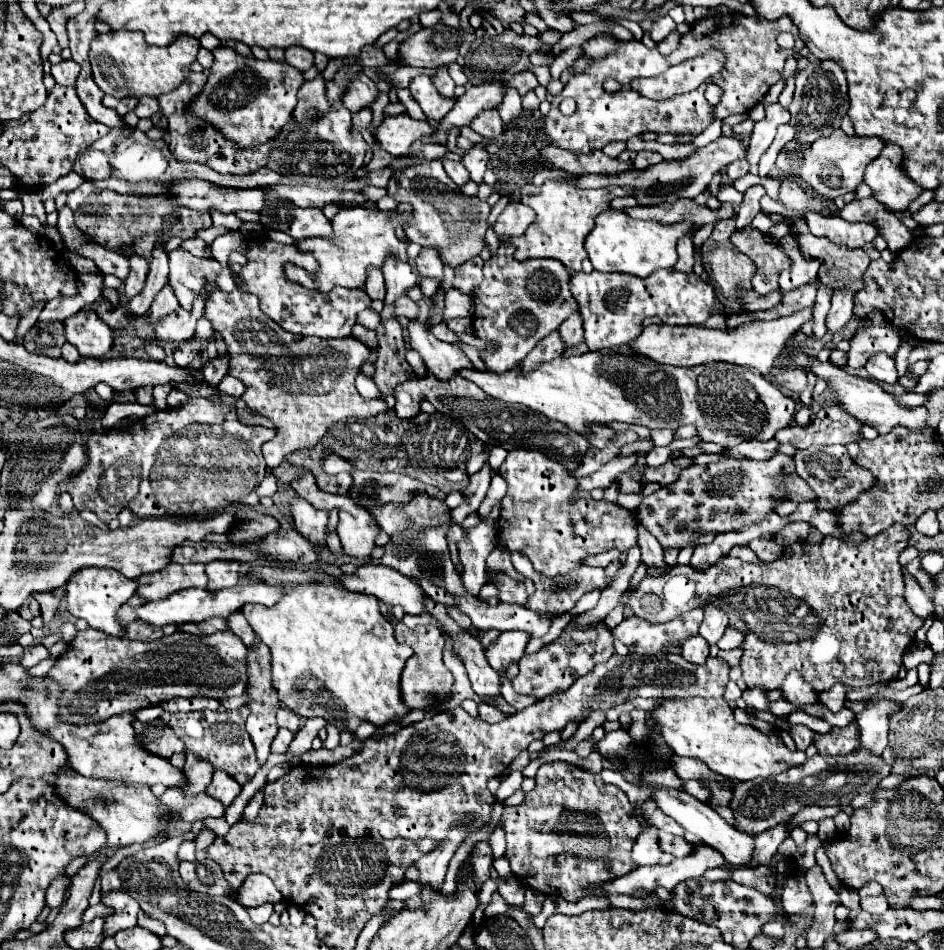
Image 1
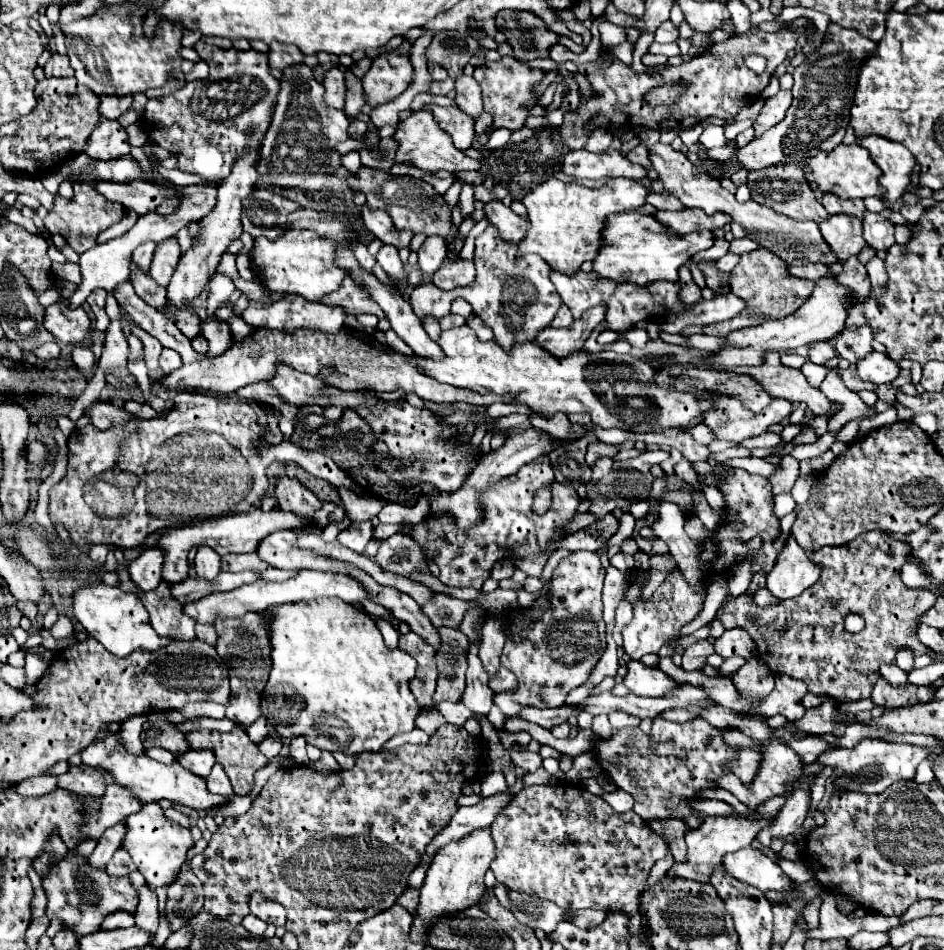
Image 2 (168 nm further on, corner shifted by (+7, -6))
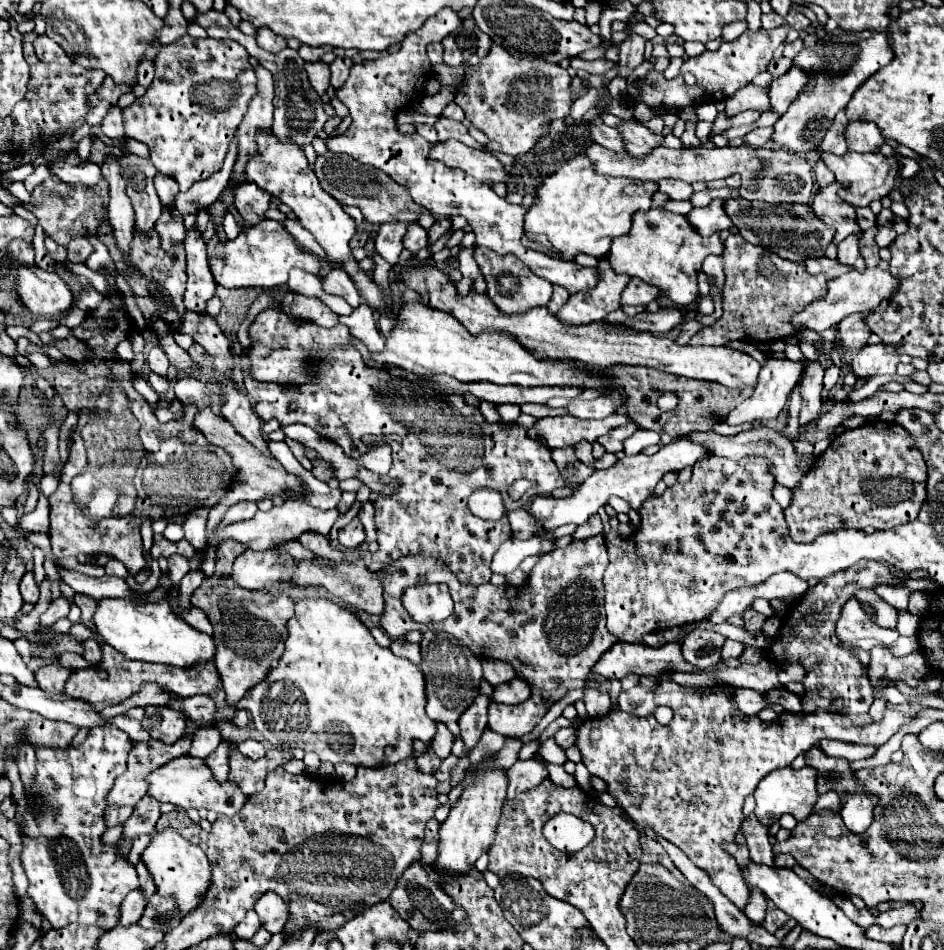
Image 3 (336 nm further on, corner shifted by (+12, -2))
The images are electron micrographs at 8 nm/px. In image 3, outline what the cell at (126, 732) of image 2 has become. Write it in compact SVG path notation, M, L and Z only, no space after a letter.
M114 724L96 726L88 734L80 748L64 750L36 750L36 780L34 794L38 798L38 810L26 812L26 838L22 850L22 864L30 880L28 896L34 900L38 912L60 930L68 924L92 924L102 930L110 930L118 924L118 910L128 892L138 890L136 868L116 852L116 844L102 844L104 826L104 798L112 788L112 782L126 772L126 760L134 748L130 736Z

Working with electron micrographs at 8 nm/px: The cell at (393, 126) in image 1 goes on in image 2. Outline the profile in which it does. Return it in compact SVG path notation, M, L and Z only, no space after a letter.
M429 110L413 112L411 118L401 122L397 132L395 132L395 140L399 142L397 160L409 160L417 168L421 168L423 172L429 172L429 174L435 174L439 170L445 170L445 172L463 172L463 170L479 170L481 168L479 160L465 156L465 152L461 152L461 150L457 150L453 146L453 140L449 138L449 134L439 130L439 126L435 124L433 114L429 114Z

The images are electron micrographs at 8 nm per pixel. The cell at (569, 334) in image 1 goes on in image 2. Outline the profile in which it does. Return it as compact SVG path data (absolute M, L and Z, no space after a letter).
M563 304L563 306L559 308L559 312L557 312L557 316L553 318L551 326L555 326L555 328L561 328L561 326L571 326L571 322L573 322L573 316L569 314L569 308Z

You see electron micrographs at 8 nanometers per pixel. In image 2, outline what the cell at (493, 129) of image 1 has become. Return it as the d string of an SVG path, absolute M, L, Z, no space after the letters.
M459 76L455 80L455 104L469 114L471 118L477 118L483 112L483 102L481 102L481 86L477 86L475 78L471 76Z

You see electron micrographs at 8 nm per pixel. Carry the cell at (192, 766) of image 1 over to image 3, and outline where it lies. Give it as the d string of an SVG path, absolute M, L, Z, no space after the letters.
M218 728L196 730L194 740L192 740L192 748L190 748L190 756L204 760L204 758L208 758L208 754L212 754L212 750L216 750L216 746L220 742L222 742L222 736L220 736Z

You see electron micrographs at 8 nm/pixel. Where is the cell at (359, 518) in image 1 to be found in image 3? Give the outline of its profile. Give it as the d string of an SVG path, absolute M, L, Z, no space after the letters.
M358 516L352 518L352 522L348 526L344 526L344 528L340 528L340 532L338 532L338 542L342 546L346 546L346 548L360 546L364 542L364 538L366 538L364 526L362 526L362 522L360 522Z

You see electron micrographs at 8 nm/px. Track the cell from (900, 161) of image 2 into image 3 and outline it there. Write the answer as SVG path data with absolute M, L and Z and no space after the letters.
M850 122L846 128L848 148L856 152L878 152L886 144L882 130L872 122Z

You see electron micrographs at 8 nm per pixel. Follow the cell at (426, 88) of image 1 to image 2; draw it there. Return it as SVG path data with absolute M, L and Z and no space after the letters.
M427 106L427 110L433 112L439 128L453 138L453 142L455 142L455 146L459 150L469 150L471 148L471 140L473 140L473 118L469 118L457 106L449 106L449 108Z

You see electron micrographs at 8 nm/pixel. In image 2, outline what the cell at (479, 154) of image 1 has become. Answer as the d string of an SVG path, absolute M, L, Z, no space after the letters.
M463 186L461 194L459 194L459 208L461 208L461 218L463 218L463 220L467 220L467 218L471 216L471 212L473 212L473 202L475 202L475 198L473 198L473 188L471 188L471 186Z

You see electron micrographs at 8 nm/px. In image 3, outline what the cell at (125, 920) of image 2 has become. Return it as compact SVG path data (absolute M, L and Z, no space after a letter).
M138 890L128 894L120 908L120 924L136 924L144 912L144 906L146 906L146 900Z

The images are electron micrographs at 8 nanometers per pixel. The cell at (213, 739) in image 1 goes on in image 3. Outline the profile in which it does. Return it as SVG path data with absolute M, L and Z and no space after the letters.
M232 744L232 752L228 756L230 764L230 776L228 780L234 782L238 788L242 788L244 794L256 794L264 788L264 778L274 768L282 766L292 758L290 752L284 750L268 750L264 760L250 760L248 756L240 754L236 744Z

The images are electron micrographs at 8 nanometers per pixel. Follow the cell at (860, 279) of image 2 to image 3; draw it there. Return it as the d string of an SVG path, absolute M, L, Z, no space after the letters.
M854 234L852 238L844 238L844 242L840 242L838 262L852 266L856 272L862 272L866 266L864 266L864 258L858 252L858 238L860 238L860 234Z

